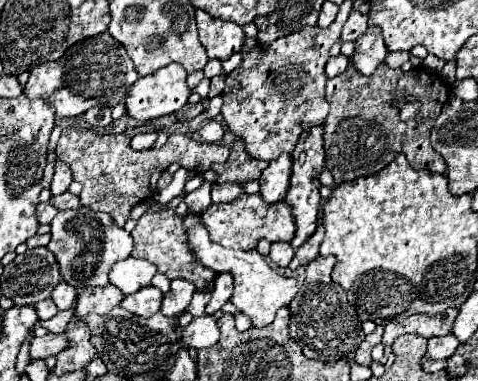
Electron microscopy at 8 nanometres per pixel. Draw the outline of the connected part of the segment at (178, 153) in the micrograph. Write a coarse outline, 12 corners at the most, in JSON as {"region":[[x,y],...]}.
{"region":[[67,127],[57,159],[83,185],[81,205],[119,227],[171,163],[201,173],[225,145],[173,133],[133,151],[127,135]]}

